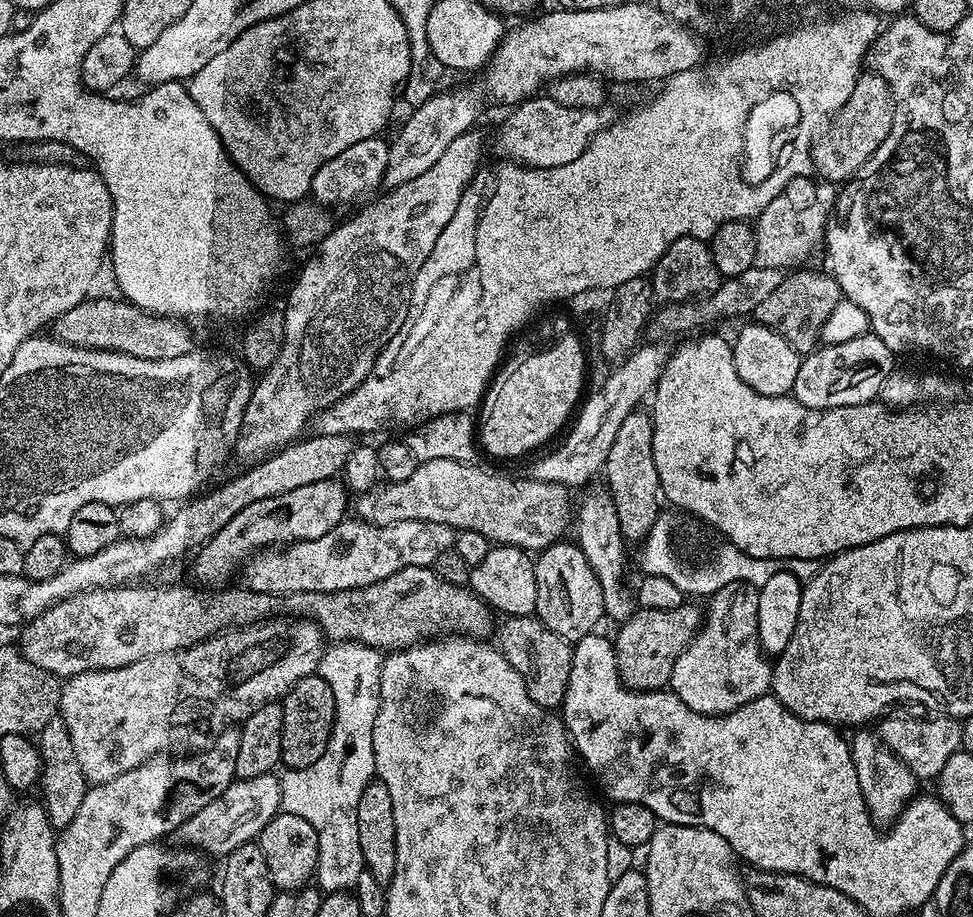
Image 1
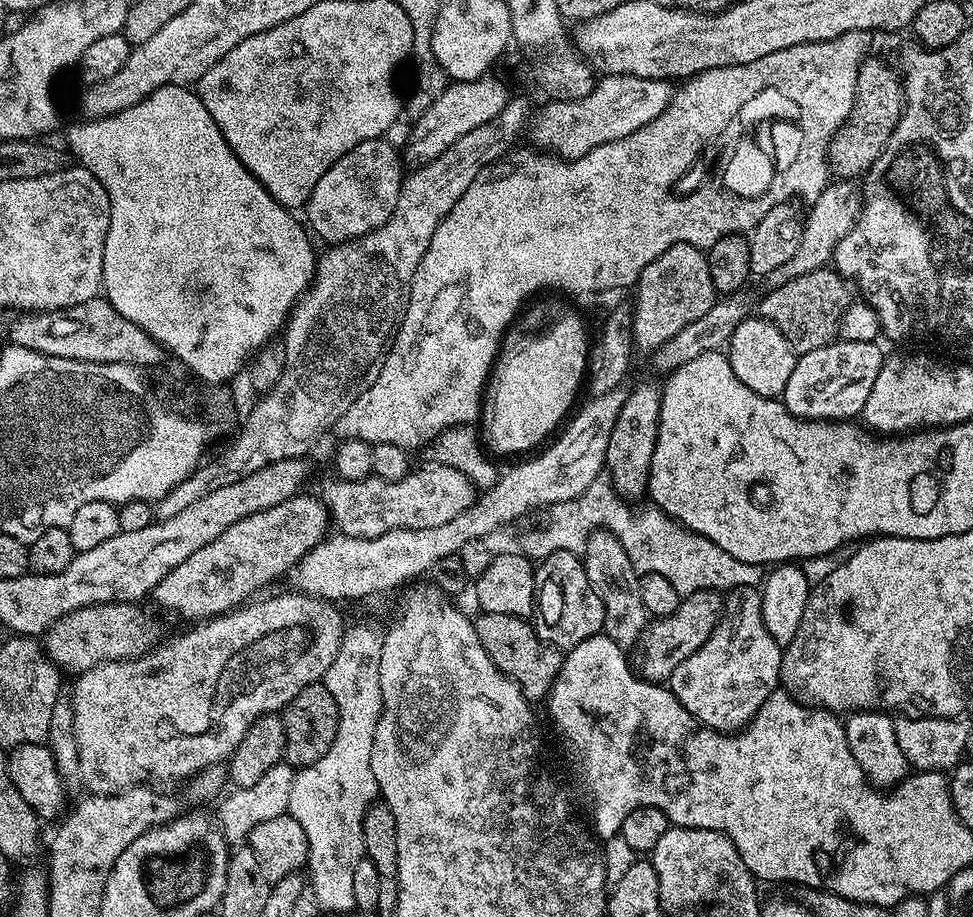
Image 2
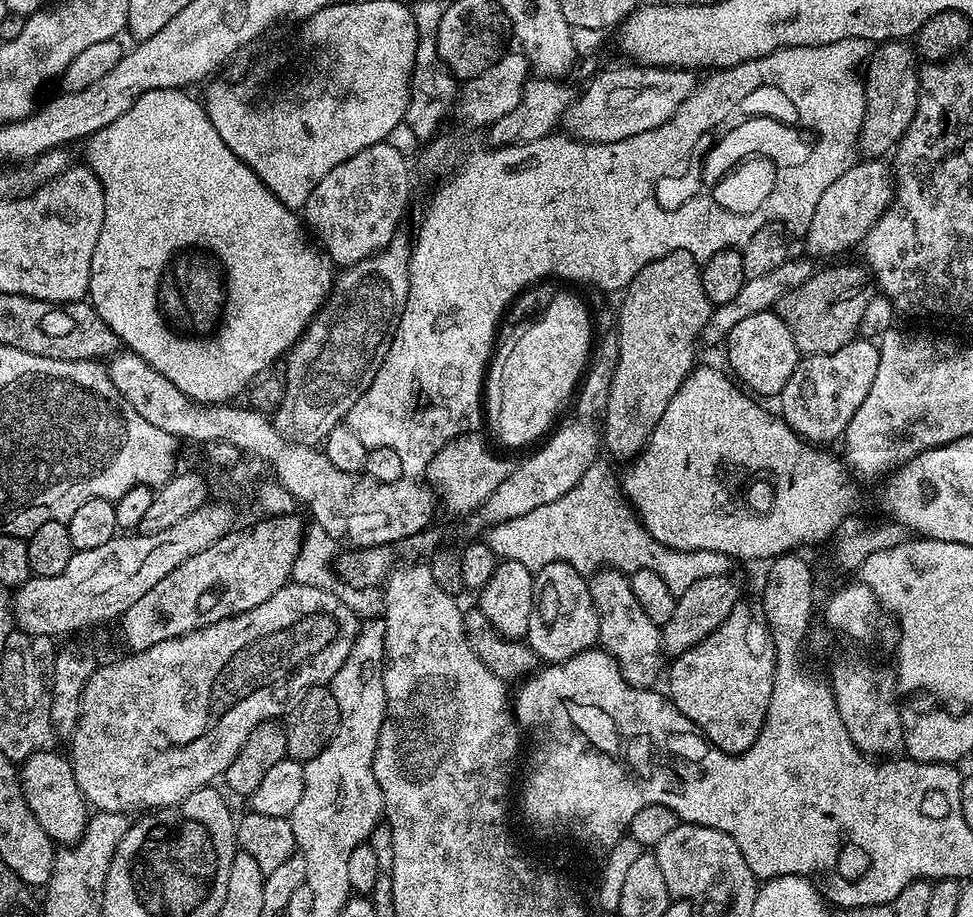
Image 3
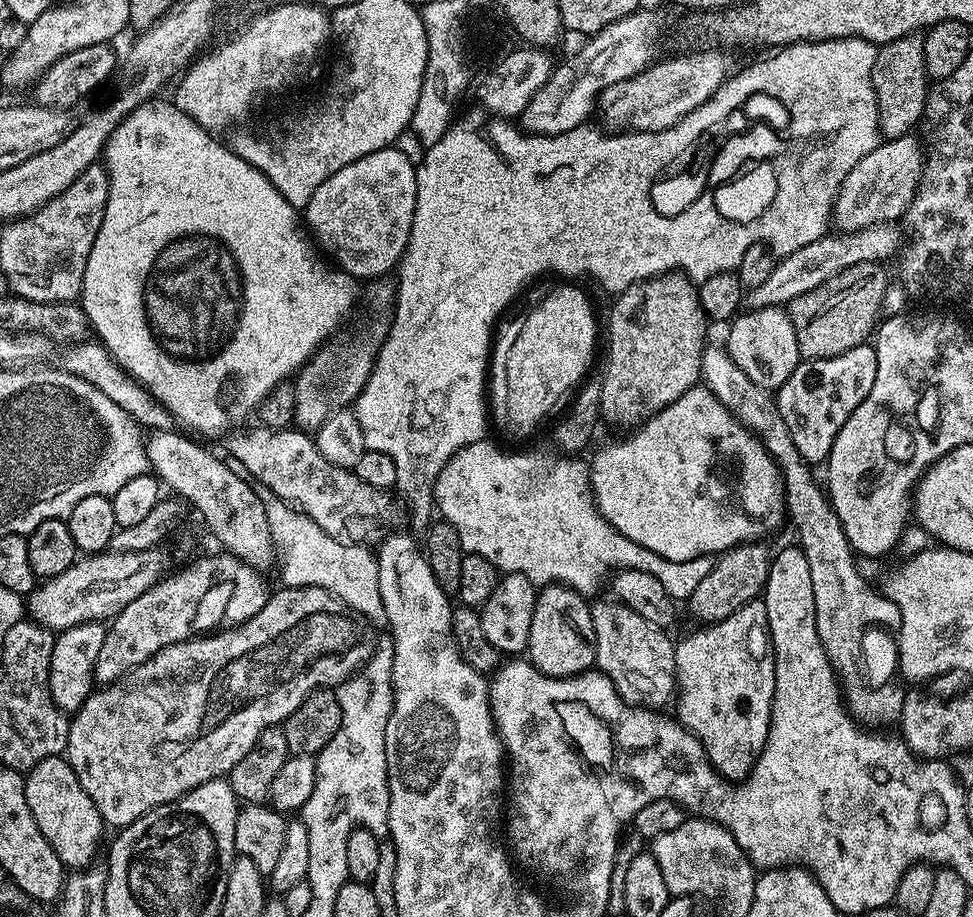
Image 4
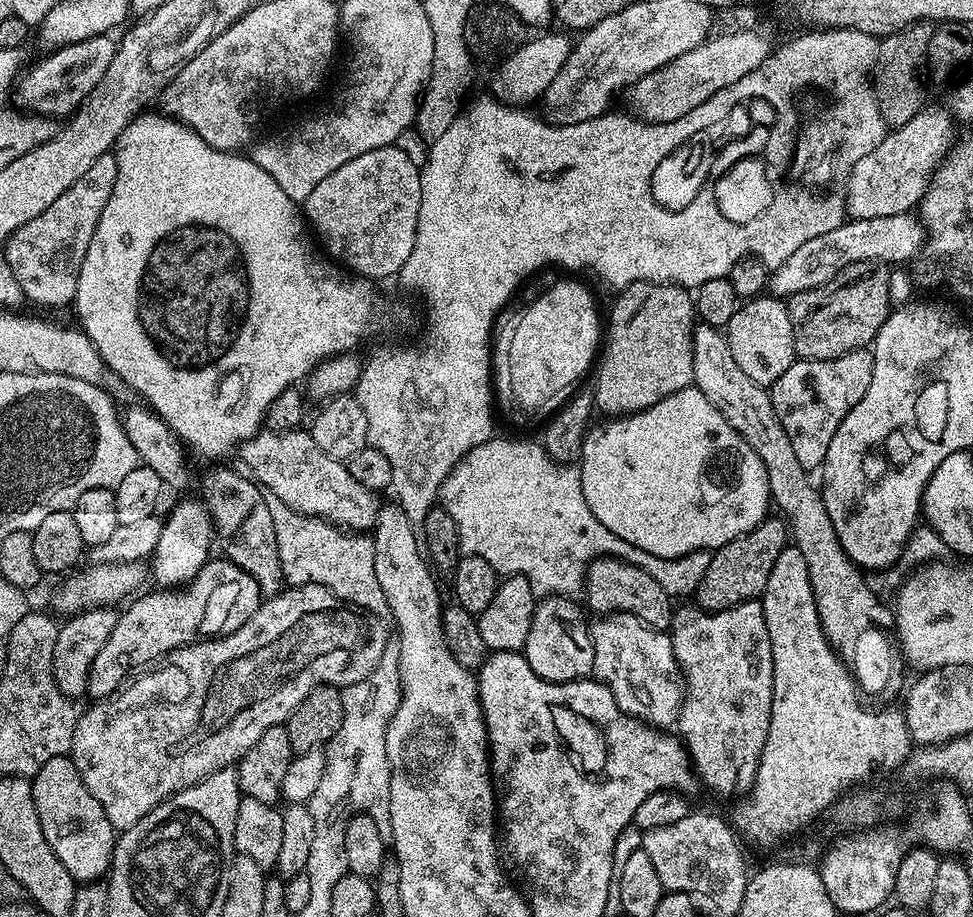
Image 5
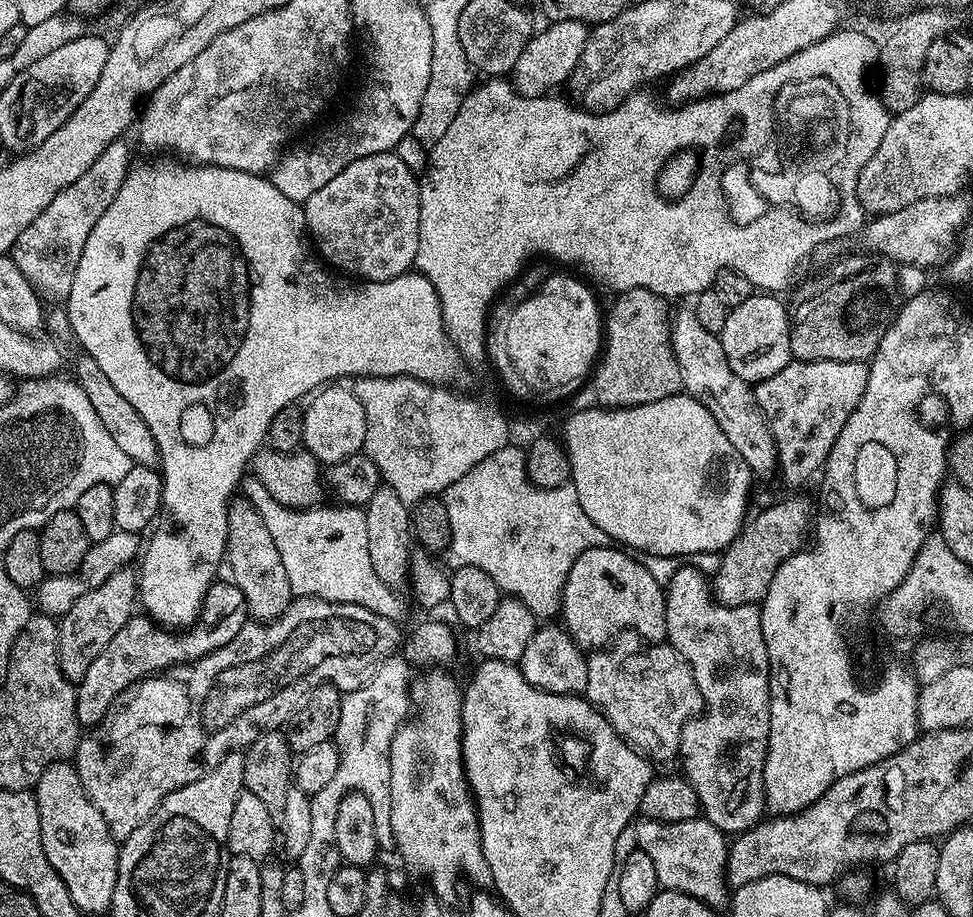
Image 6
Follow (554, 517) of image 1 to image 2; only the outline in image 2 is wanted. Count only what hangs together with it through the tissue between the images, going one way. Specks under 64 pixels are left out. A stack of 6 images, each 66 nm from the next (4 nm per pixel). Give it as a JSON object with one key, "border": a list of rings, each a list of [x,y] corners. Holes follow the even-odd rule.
{"border":[[[435,462],[429,463],[429,468],[420,468],[417,470],[410,470],[398,482],[386,482],[379,480],[377,476],[367,476],[365,480],[342,480],[339,478],[333,479],[333,484],[328,484],[322,491],[322,499],[326,507],[328,507],[328,515],[331,523],[336,524],[341,533],[346,536],[353,536],[354,538],[378,538],[382,534],[390,534],[392,530],[430,530],[430,526],[442,526],[442,522],[450,522],[450,518],[458,518],[458,514],[462,514],[464,510],[470,507],[478,497],[478,489],[472,483],[470,478],[466,478],[466,474],[462,474],[458,470],[454,470],[445,464],[437,464]]]}

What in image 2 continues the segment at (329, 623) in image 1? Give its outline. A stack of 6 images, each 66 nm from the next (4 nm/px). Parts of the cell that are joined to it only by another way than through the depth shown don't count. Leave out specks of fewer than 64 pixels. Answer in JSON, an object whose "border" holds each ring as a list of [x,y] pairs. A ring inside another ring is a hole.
{"border":[[[132,602],[95,604],[66,614],[42,637],[45,652],[57,668],[65,673],[79,674],[107,660],[135,660],[151,652],[156,640],[156,628],[146,613]]]}

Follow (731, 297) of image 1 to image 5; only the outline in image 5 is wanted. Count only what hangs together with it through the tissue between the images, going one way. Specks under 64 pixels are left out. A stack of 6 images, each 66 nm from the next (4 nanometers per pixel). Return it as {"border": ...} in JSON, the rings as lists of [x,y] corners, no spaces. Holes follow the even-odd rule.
{"border":[[[925,106],[918,114],[914,114],[914,118],[910,118],[910,122],[906,122],[900,128],[891,129],[884,140],[878,142],[878,146],[874,146],[874,150],[870,150],[870,154],[866,154],[866,158],[862,158],[862,162],[858,162],[858,166],[854,166],[854,170],[849,174],[847,215],[853,220],[865,220],[912,212],[924,197],[933,174],[953,147],[952,124],[954,125],[954,117],[947,107]]]}

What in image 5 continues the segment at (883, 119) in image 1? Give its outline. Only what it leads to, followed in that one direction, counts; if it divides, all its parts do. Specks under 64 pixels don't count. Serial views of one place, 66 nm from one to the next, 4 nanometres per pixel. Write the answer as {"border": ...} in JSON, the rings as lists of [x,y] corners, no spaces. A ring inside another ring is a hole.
{"border":[[[921,22],[892,32],[880,40],[872,67],[872,86],[876,90],[880,113],[889,129],[900,128],[910,122],[910,118],[914,118],[914,114],[918,114],[925,107],[924,84],[920,81],[920,71],[925,71],[926,68],[932,30],[931,23]]]}

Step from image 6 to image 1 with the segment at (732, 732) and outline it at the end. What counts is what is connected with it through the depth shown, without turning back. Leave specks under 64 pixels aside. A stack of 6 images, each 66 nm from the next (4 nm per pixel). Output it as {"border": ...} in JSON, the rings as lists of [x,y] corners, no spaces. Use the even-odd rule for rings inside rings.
{"border":[[[730,582],[730,586],[722,586],[707,601],[708,612],[703,613],[702,623],[696,637],[690,641],[688,648],[674,662],[674,674],[670,691],[690,710],[707,716],[725,716],[759,696],[769,695],[772,686],[772,670],[774,667],[771,659],[764,657],[764,648],[760,645],[762,630],[758,626],[758,589],[746,582]]]}

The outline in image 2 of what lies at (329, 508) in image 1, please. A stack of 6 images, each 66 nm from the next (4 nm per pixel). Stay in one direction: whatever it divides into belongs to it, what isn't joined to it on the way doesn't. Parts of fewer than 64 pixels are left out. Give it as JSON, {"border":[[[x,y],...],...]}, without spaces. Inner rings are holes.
{"border":[[[297,494],[286,502],[278,502],[278,506],[258,510],[258,514],[250,514],[222,530],[210,546],[202,546],[186,562],[174,566],[150,593],[151,599],[156,599],[158,607],[192,620],[188,622],[210,620],[249,603],[259,588],[274,583],[276,576],[287,577],[292,567],[329,535],[328,507],[319,495],[304,495]]]}

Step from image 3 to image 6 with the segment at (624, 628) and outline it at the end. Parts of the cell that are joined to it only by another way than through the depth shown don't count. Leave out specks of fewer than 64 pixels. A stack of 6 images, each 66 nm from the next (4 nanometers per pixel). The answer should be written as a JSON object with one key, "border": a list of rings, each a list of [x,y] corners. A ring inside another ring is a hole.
{"border":[[[631,630],[619,633],[611,644],[612,648],[605,647],[603,650],[593,651],[588,656],[589,682],[586,698],[595,708],[603,712],[619,736],[624,737],[645,757],[653,761],[668,760],[671,756],[673,759],[680,750],[682,730],[689,720],[704,711],[704,699],[698,690],[698,682],[694,678],[692,668],[678,655],[671,644],[646,642],[643,636],[637,636]]]}

